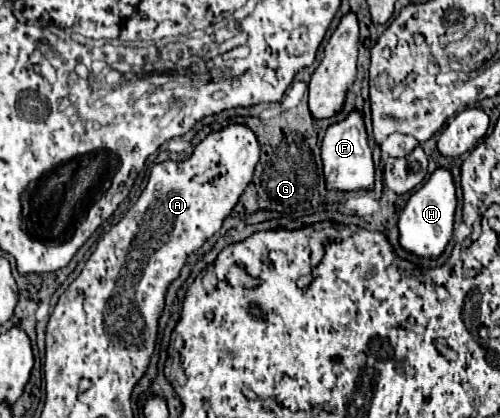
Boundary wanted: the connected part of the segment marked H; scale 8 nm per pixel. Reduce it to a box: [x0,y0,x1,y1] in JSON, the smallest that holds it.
[398,168,456,260]

